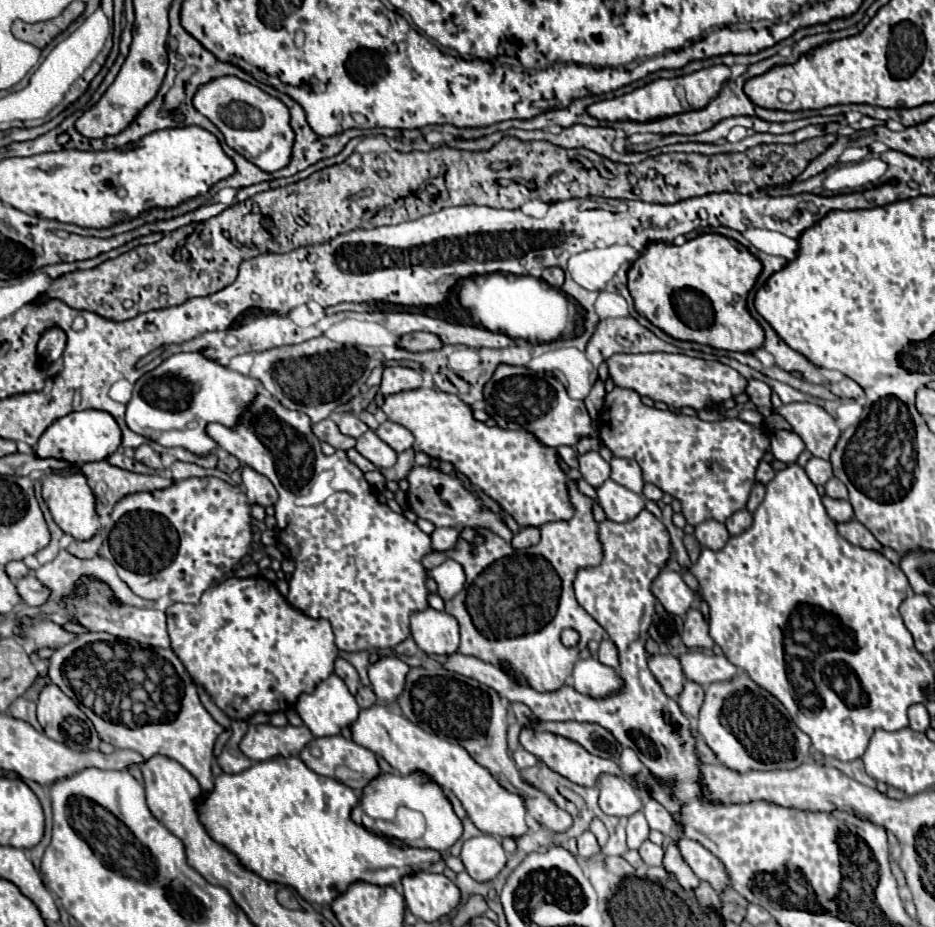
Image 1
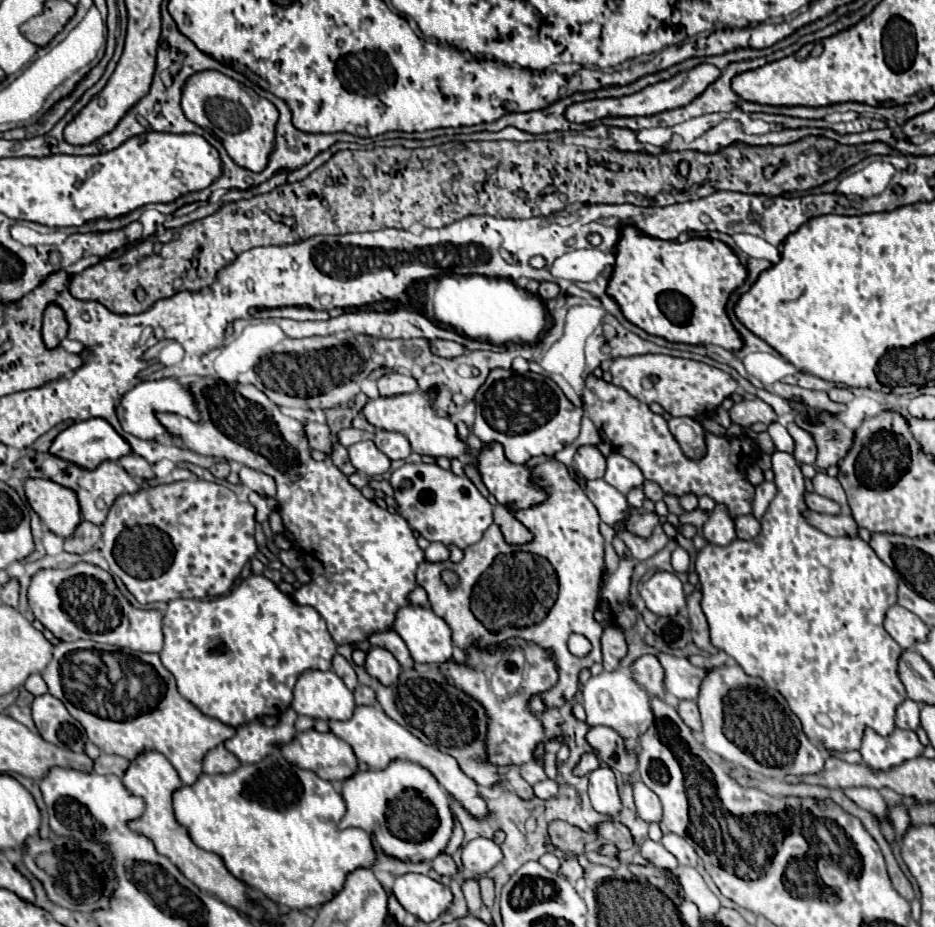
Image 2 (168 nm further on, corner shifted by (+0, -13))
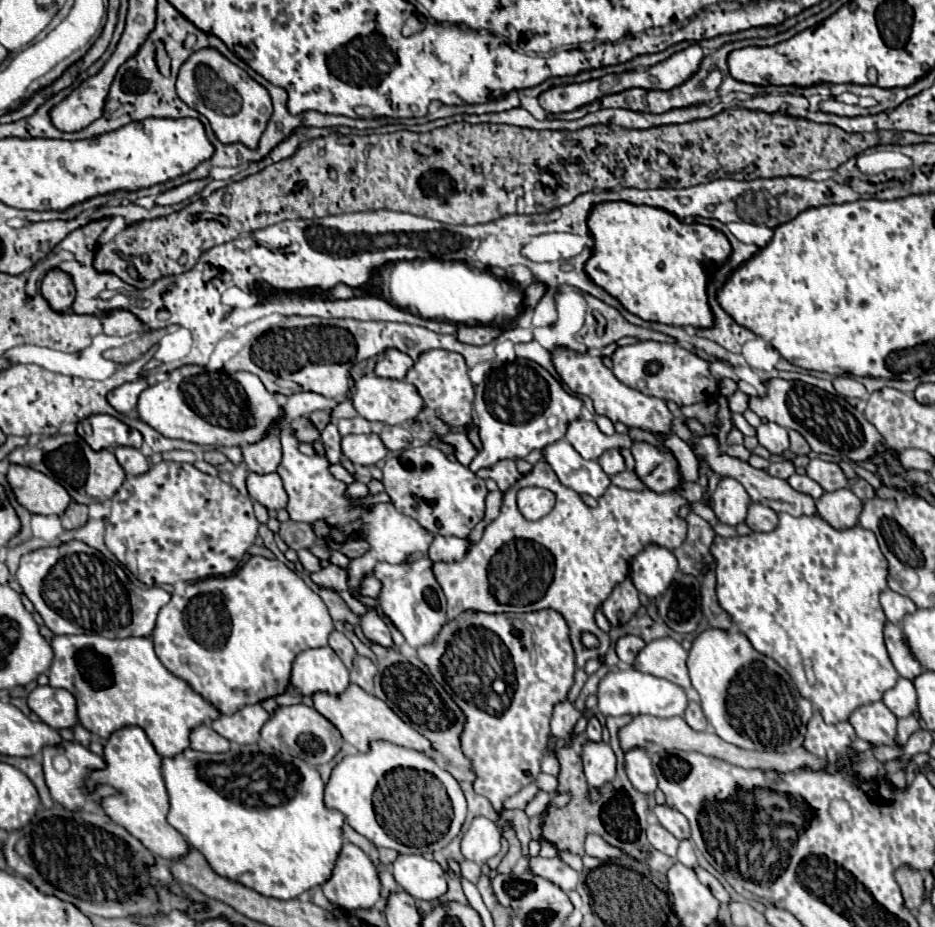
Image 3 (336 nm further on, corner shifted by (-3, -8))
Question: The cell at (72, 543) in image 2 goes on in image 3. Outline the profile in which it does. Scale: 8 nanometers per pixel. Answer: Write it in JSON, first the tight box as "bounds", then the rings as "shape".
{"bounds":[61,501,87,529],"shape":[[[71,501],[65,513],[61,515],[61,523],[65,529],[77,527],[77,523],[85,523],[85,521],[87,521],[87,505],[81,505],[77,501]]]}

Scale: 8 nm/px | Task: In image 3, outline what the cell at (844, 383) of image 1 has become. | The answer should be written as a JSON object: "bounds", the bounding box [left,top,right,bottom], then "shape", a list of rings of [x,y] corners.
{"bounds":[833,377,867,397],"shape":[[[835,377],[833,387],[843,397],[865,397],[865,393],[867,393],[865,387],[859,381],[851,379],[851,377]]]}

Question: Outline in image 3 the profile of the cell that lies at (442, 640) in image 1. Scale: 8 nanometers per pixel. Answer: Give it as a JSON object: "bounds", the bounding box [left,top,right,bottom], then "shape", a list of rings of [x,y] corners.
{"bounds":[373,555,447,647],"shape":[[[419,555],[413,561],[403,561],[399,565],[377,563],[373,577],[381,581],[381,591],[375,597],[377,607],[393,621],[411,647],[421,647],[437,635],[437,631],[447,623],[445,617],[445,595],[433,575],[433,561],[427,555]]]}

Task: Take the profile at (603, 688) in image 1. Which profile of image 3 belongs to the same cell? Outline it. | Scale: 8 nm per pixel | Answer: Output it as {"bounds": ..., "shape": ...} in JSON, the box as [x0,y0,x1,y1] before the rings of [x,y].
{"bounds":[599,667,689,717],"shape":[[[631,667],[621,671],[611,671],[599,683],[599,711],[603,715],[655,715],[655,717],[675,717],[683,715],[689,703],[687,691],[667,679],[657,679],[653,675],[641,675],[641,671],[633,671]]]}

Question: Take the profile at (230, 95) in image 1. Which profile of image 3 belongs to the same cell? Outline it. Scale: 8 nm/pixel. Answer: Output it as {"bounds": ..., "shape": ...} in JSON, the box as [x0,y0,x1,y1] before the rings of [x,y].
{"bounds":[177,47,273,147],"shape":[[[213,47],[195,51],[181,65],[177,75],[177,95],[209,119],[211,129],[221,143],[239,141],[247,147],[257,147],[257,139],[261,137],[261,131],[265,131],[265,123],[273,113],[267,89]]]}

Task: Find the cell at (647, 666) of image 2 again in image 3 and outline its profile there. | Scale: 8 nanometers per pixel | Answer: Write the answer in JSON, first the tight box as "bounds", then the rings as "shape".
{"bounds":[615,635,645,665],"shape":[[[623,635],[615,643],[615,651],[617,651],[617,657],[623,663],[633,665],[633,659],[635,659],[637,651],[641,651],[643,645],[645,645],[645,641],[641,637],[637,637],[637,635]]]}

